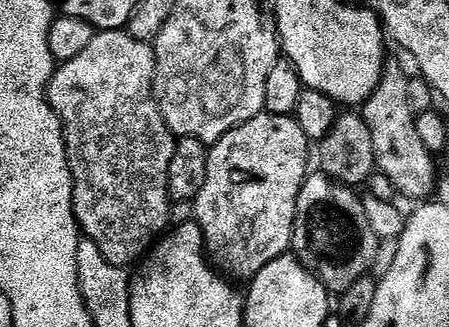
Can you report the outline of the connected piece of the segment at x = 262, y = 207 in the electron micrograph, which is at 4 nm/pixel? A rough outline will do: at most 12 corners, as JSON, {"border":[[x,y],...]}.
{"border":[[263,111],[209,146],[204,252],[246,283],[287,256],[312,142]]}

